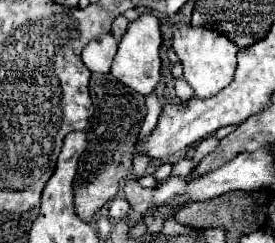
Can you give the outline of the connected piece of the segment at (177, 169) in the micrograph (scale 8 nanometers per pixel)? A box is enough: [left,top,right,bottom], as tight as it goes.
[172,158,193,176]

